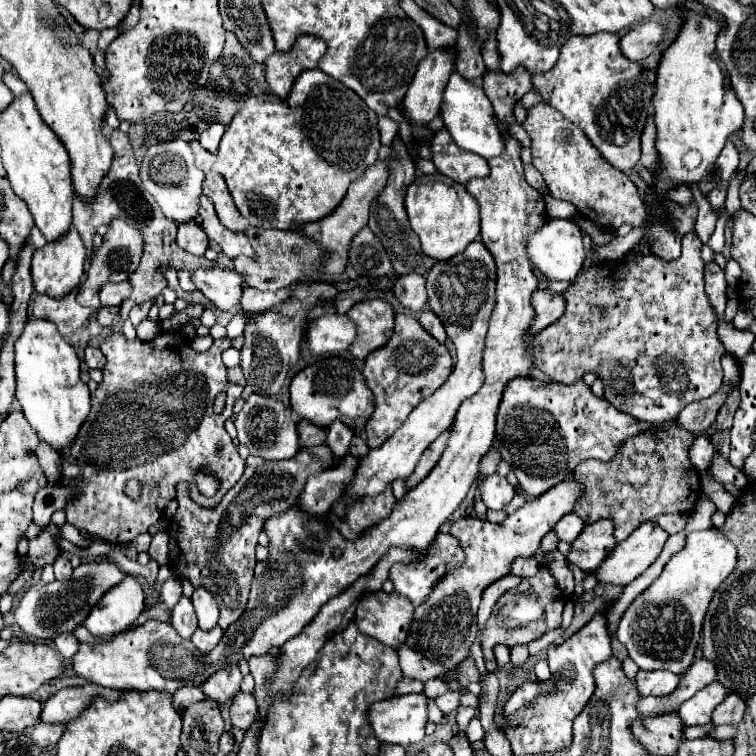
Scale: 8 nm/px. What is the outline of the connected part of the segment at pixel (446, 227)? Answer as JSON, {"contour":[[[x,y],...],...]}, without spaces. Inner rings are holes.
{"contour":[[[434,173],[418,175],[406,191],[406,213],[412,231],[418,235],[422,251],[434,261],[446,261],[462,253],[480,235],[480,209],[478,203],[468,195],[466,187],[452,179]]]}

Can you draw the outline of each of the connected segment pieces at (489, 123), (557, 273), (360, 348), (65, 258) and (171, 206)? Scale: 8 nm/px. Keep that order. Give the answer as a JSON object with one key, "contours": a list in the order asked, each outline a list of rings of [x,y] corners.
{"contours":[[[[452,73],[450,81],[444,89],[444,99],[440,105],[440,115],[444,121],[444,127],[450,131],[452,139],[456,141],[458,147],[476,153],[484,159],[496,157],[504,151],[502,147],[502,139],[500,139],[500,129],[494,121],[494,111],[492,105],[488,101],[488,97],[484,95],[484,89],[480,85],[474,85],[470,81],[466,81],[462,75]]],[[[548,219],[538,231],[526,239],[526,255],[530,263],[548,281],[572,281],[584,265],[586,251],[582,247],[582,233],[574,221],[568,219]]],[[[382,299],[360,301],[346,315],[356,325],[356,339],[350,345],[350,353],[358,359],[366,359],[368,353],[382,347],[394,331],[394,311]]],[[[74,227],[60,239],[60,243],[46,243],[40,251],[34,251],[32,257],[32,281],[34,289],[40,295],[50,295],[52,299],[64,299],[70,291],[80,285],[80,279],[84,275],[84,259],[86,259],[86,249],[82,241],[78,239],[80,235],[74,231]]],[[[182,139],[154,145],[146,151],[140,167],[142,185],[150,195],[154,195],[162,213],[176,223],[184,223],[198,213],[198,197],[202,195],[204,173],[194,165],[194,153],[190,145]]]]}

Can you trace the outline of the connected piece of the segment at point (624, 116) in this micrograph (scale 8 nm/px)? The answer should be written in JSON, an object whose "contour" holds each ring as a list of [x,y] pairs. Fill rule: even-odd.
{"contour":[[[576,35],[564,43],[556,67],[544,75],[532,77],[532,89],[538,91],[542,103],[554,107],[564,119],[576,123],[590,143],[600,151],[602,159],[618,171],[632,169],[640,159],[640,135],[650,115],[652,83],[642,75],[642,67],[622,55],[618,35]],[[614,105],[614,119],[608,125],[598,123],[600,109]]]}

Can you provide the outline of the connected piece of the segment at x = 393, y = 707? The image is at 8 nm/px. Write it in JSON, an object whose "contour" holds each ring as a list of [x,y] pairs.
{"contour":[[[426,695],[390,697],[368,707],[368,723],[380,743],[414,745],[424,739]]]}

